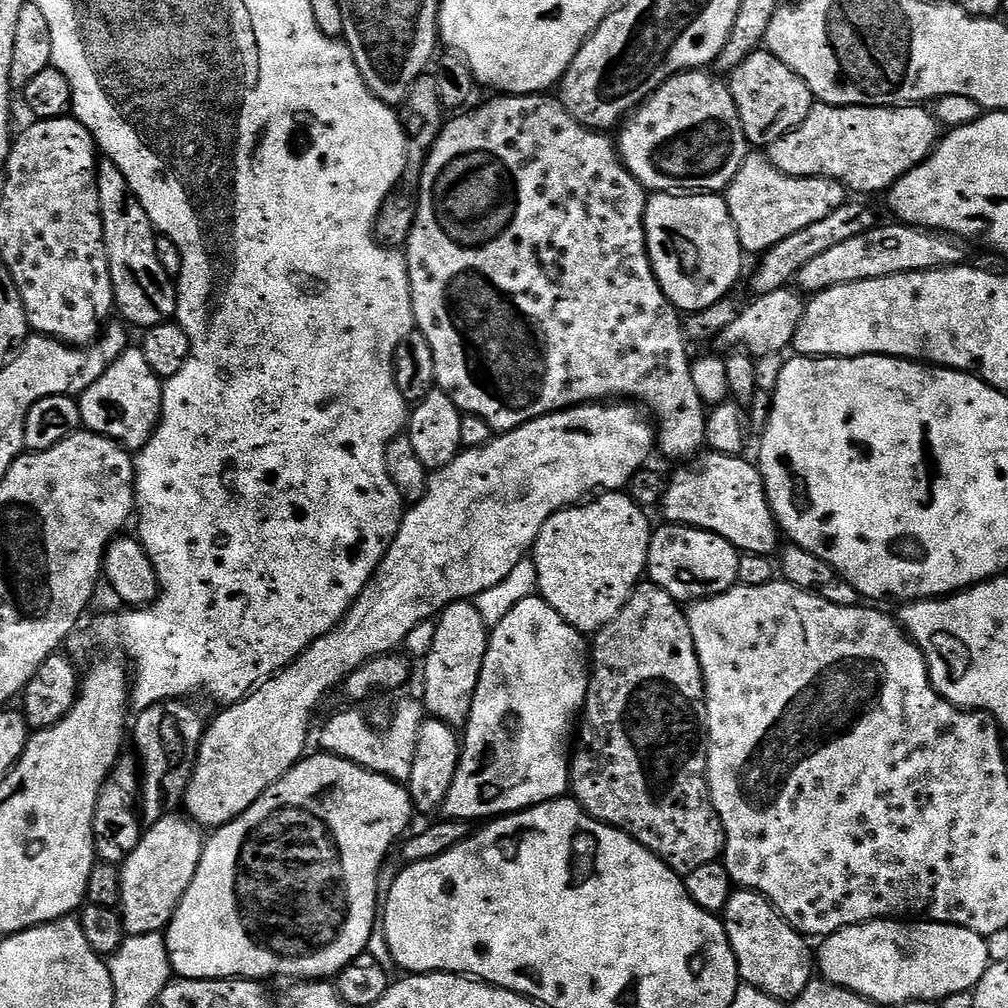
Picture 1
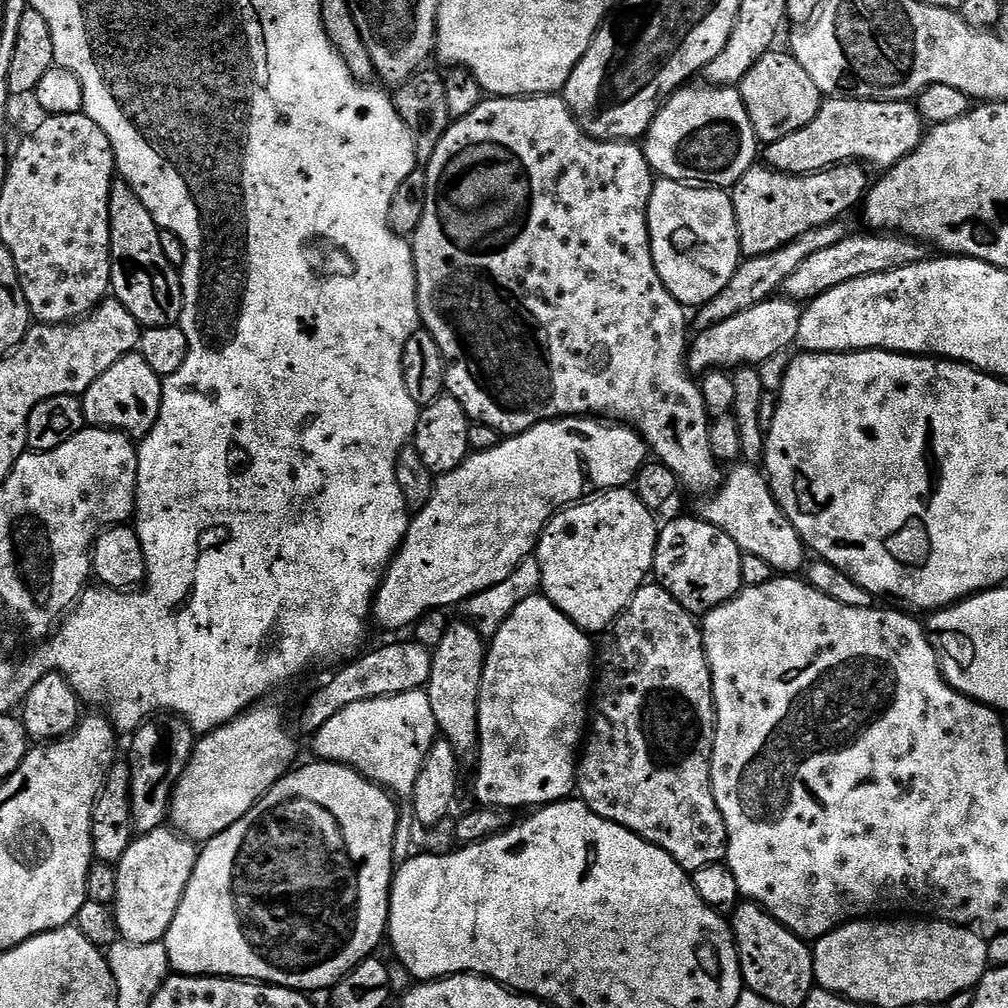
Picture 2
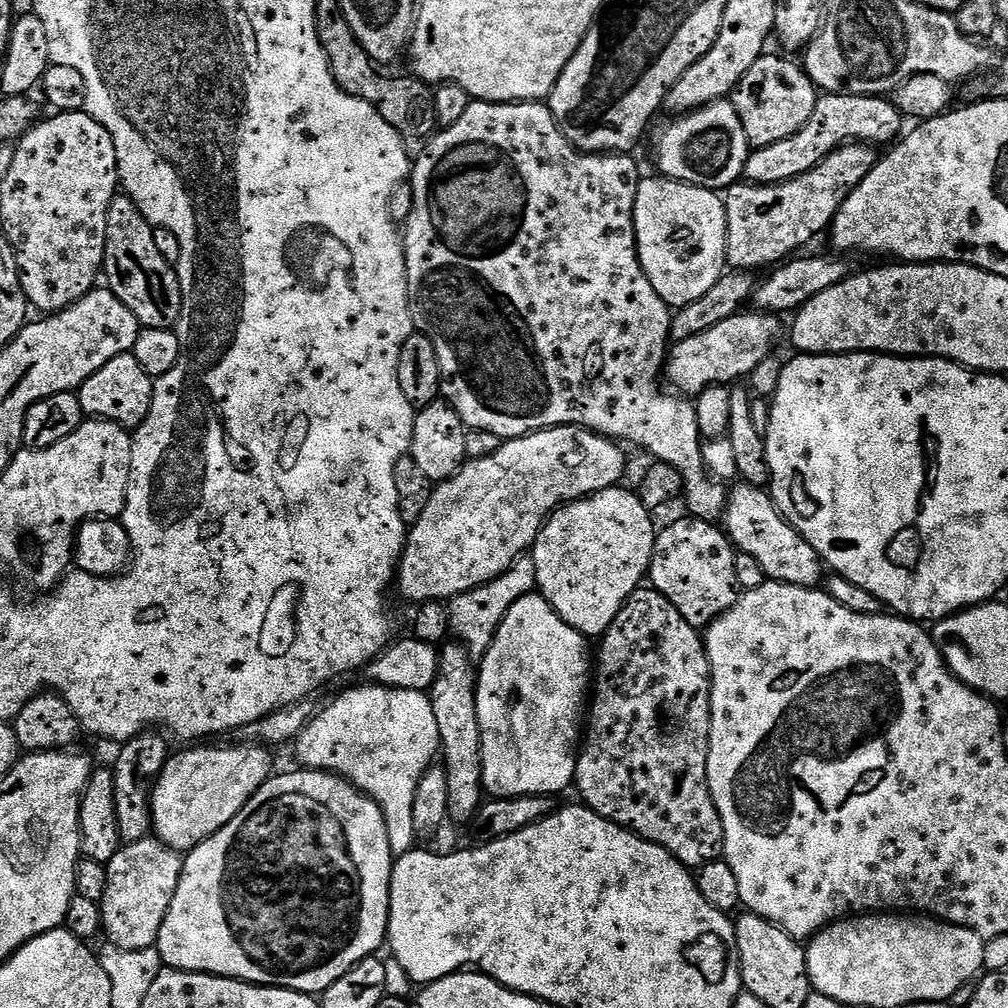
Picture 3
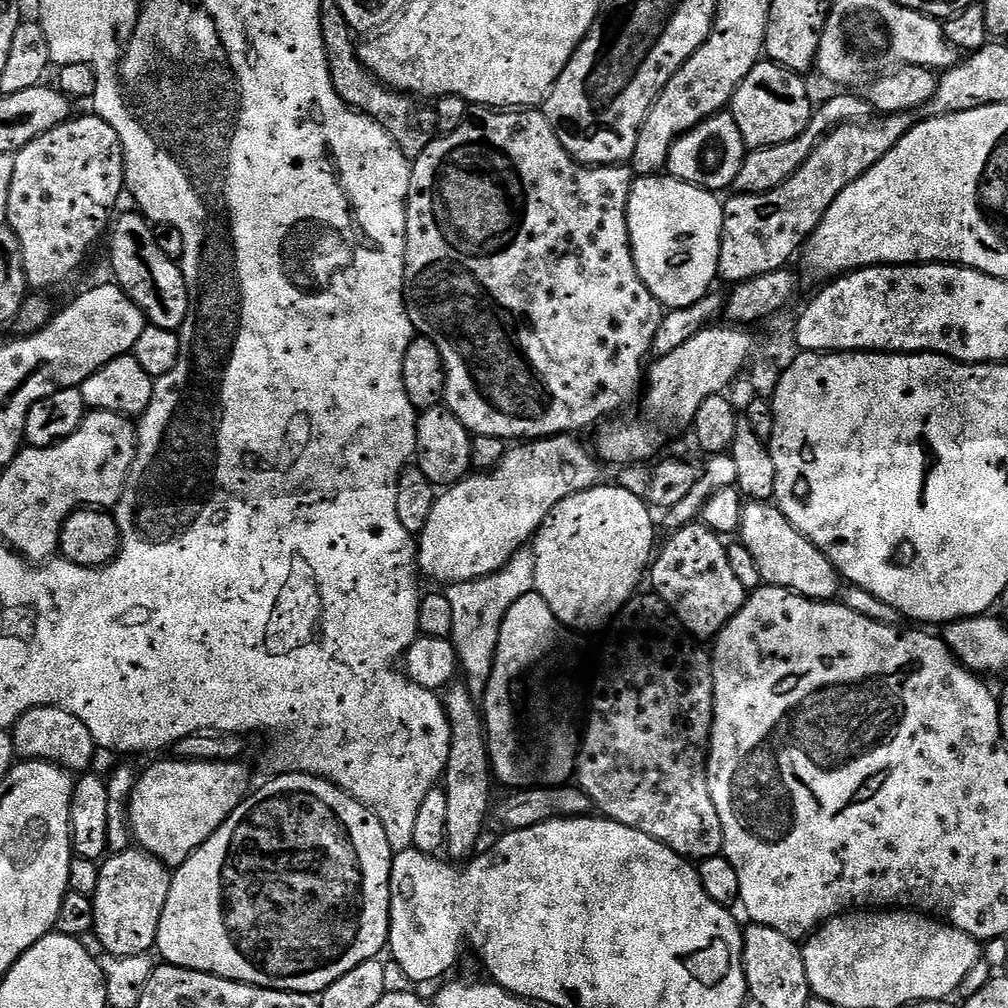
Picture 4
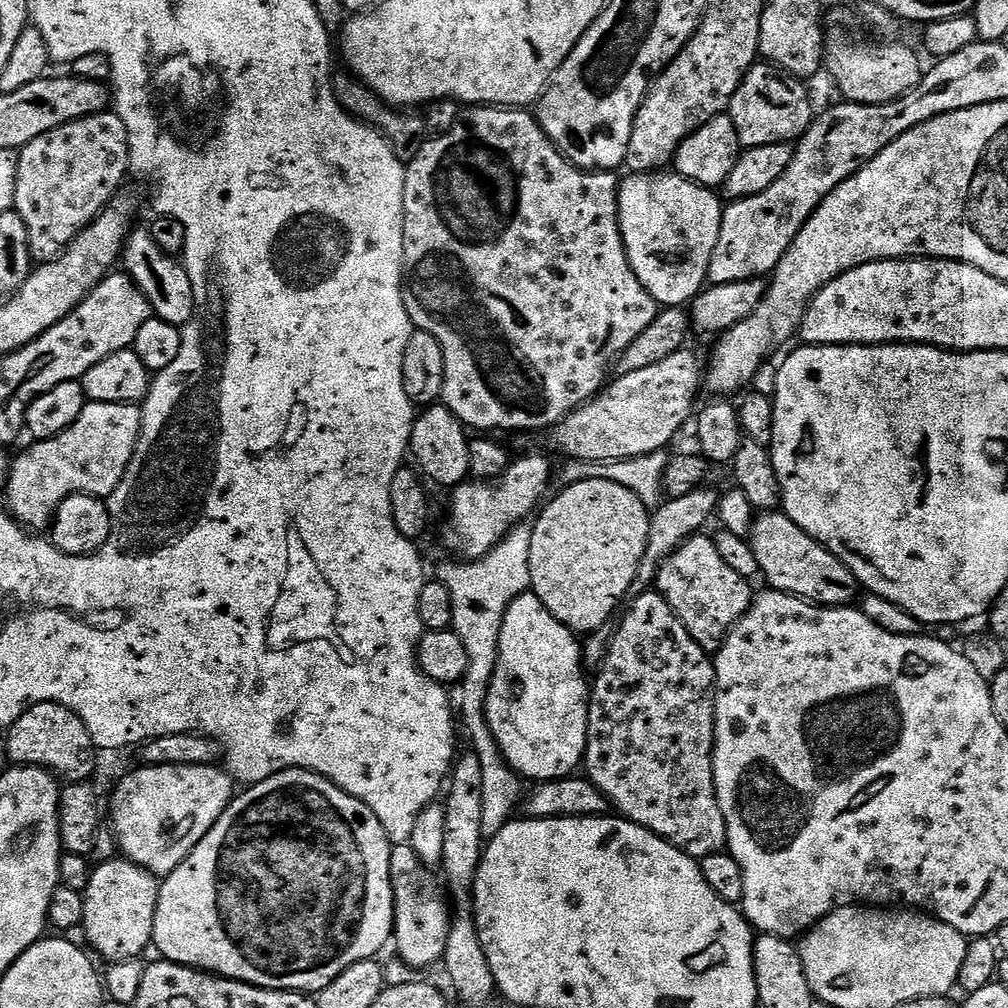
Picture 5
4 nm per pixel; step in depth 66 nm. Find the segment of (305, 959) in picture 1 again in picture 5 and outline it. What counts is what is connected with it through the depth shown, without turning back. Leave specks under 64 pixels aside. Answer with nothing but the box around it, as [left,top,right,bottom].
[154,768,396,994]

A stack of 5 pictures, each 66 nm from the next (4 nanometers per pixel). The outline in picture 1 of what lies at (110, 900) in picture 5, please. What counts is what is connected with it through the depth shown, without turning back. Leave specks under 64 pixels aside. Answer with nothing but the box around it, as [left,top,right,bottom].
[118,814,205,935]

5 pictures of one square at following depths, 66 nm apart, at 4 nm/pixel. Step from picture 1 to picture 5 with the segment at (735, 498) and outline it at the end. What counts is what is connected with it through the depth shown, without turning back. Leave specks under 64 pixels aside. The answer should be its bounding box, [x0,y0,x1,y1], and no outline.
[750,511,858,608]

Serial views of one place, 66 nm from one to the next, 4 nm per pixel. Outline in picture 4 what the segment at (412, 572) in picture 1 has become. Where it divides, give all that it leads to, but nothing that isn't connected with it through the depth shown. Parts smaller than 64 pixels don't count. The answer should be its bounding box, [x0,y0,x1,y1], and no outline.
[128,434,601,866]

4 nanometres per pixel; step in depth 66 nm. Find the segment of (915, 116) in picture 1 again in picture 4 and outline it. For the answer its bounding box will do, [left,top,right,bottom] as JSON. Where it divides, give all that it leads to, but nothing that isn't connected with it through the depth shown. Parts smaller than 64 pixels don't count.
[734,96,870,196]

